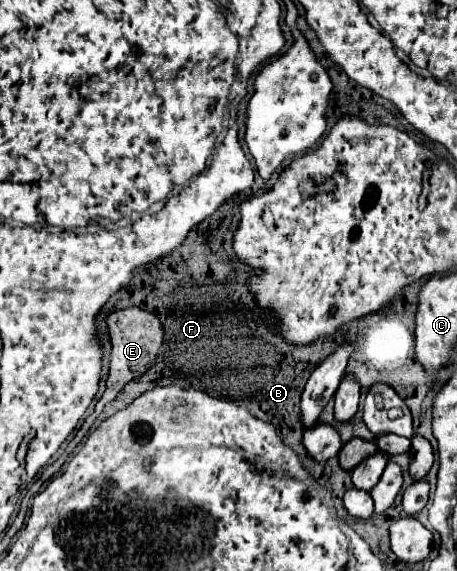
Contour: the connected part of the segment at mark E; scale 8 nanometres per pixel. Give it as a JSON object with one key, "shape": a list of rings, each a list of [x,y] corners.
{"shape":[[[141,308],[117,310],[117,312],[111,312],[107,316],[105,324],[107,324],[107,332],[111,336],[111,356],[109,356],[109,376],[107,376],[106,380],[106,390],[95,405],[94,411],[85,418],[74,438],[69,443],[67,450],[70,449],[72,451],[83,440],[90,427],[103,411],[104,406],[116,398],[117,392],[121,388],[129,380],[141,376],[157,360],[157,348],[159,348],[159,344],[163,340],[163,328],[161,328],[161,322],[159,322],[159,318],[155,314],[145,312]]]}

